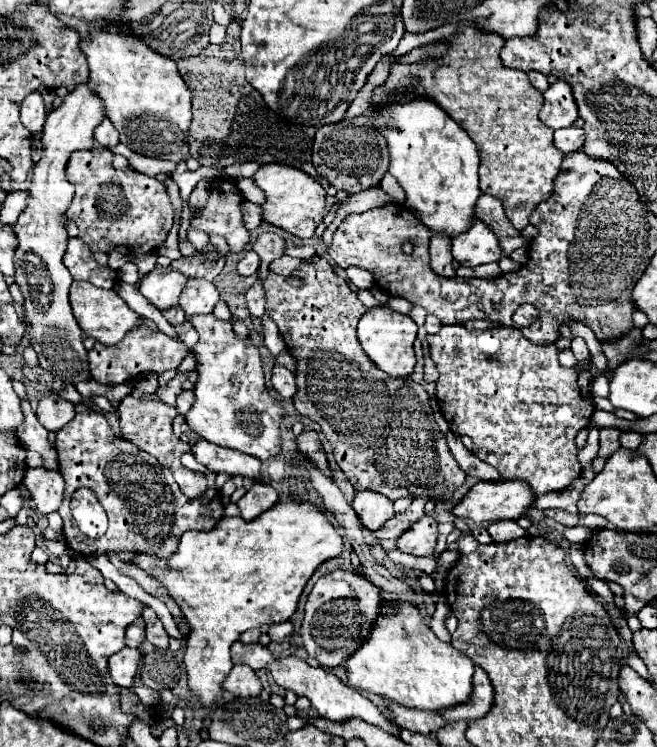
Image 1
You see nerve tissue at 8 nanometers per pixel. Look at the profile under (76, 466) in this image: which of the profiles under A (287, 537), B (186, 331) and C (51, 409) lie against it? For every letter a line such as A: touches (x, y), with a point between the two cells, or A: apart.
A: touches (179, 541)
B: apart
C: touches (69, 420)

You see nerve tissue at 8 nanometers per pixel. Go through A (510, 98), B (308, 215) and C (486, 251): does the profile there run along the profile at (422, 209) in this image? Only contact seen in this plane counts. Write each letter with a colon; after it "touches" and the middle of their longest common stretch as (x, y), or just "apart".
A: touches (453, 121)
B: apart
C: touches (466, 229)

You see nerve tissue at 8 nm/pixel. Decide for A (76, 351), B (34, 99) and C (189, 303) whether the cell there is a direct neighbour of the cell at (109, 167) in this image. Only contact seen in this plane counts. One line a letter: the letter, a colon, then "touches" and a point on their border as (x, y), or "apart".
A: touches (70, 181)
B: apart
C: apart

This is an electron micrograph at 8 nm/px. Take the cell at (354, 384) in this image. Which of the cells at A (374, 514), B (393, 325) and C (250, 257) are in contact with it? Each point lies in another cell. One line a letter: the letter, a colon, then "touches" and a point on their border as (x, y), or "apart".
A: touches (376, 492)
B: touches (369, 356)
C: touches (257, 255)

